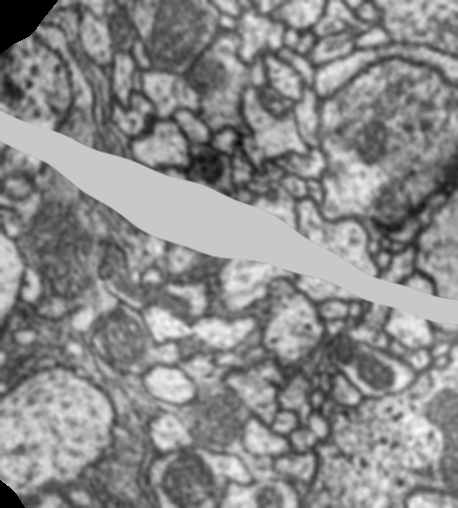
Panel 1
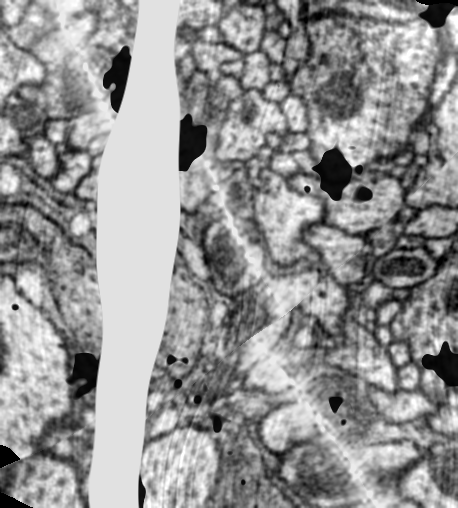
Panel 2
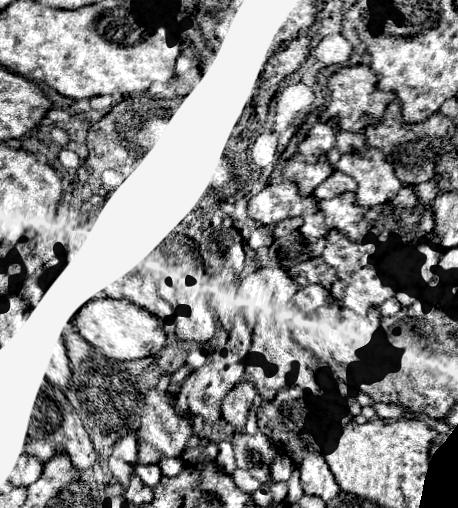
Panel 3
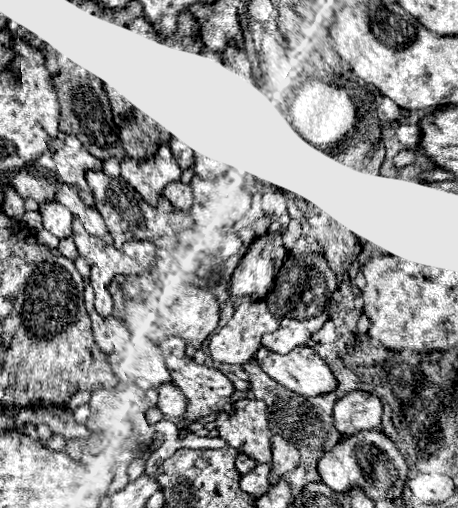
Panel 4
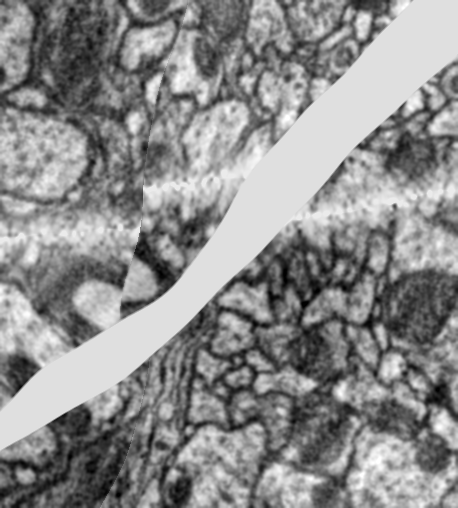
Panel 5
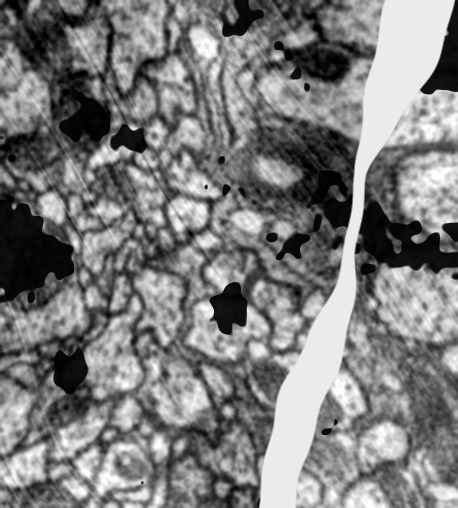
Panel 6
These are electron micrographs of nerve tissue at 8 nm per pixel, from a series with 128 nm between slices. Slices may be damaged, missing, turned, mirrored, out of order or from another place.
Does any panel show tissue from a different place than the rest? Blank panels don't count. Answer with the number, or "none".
none

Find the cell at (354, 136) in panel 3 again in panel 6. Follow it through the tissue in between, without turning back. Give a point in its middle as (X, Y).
(154, 133)

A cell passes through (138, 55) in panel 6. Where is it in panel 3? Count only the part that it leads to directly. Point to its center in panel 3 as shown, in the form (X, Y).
(427, 48)

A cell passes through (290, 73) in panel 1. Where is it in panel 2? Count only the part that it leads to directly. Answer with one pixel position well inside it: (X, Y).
(253, 68)

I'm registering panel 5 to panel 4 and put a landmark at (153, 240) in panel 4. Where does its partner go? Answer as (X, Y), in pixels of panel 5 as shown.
(295, 335)

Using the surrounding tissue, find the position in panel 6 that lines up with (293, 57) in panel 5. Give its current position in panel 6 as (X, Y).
(189, 423)

